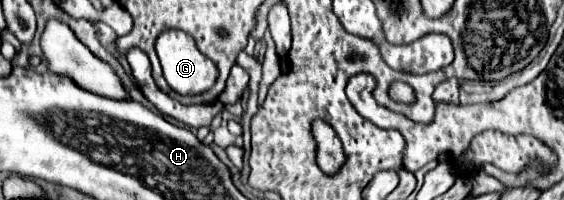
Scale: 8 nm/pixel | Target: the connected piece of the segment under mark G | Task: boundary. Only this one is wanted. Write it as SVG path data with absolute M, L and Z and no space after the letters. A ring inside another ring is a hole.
M181 30L163 32L155 42L155 52L161 60L165 80L175 92L179 92L179 94L199 94L199 92L205 92L207 88L211 88L211 84L215 84L215 76L217 76L215 64L211 64L211 60L207 60L207 56L203 56L195 48L195 42L185 32L181 32Z

